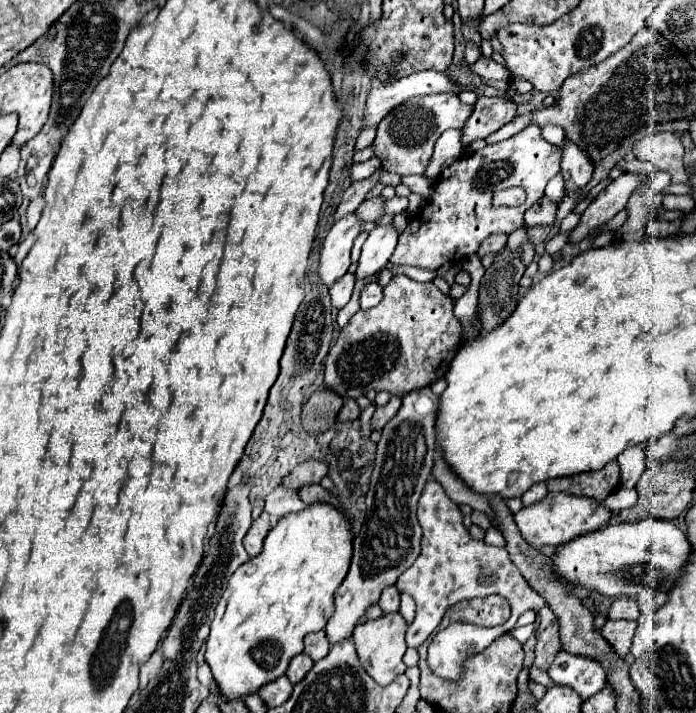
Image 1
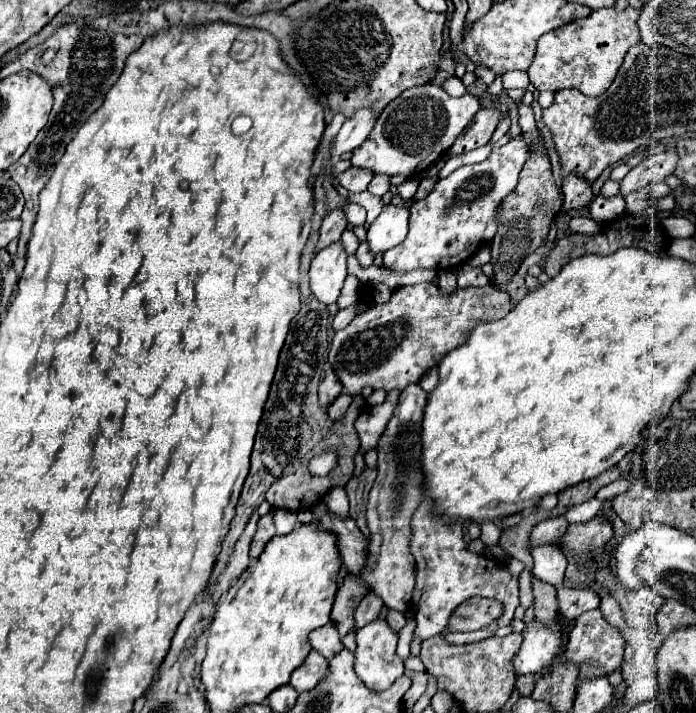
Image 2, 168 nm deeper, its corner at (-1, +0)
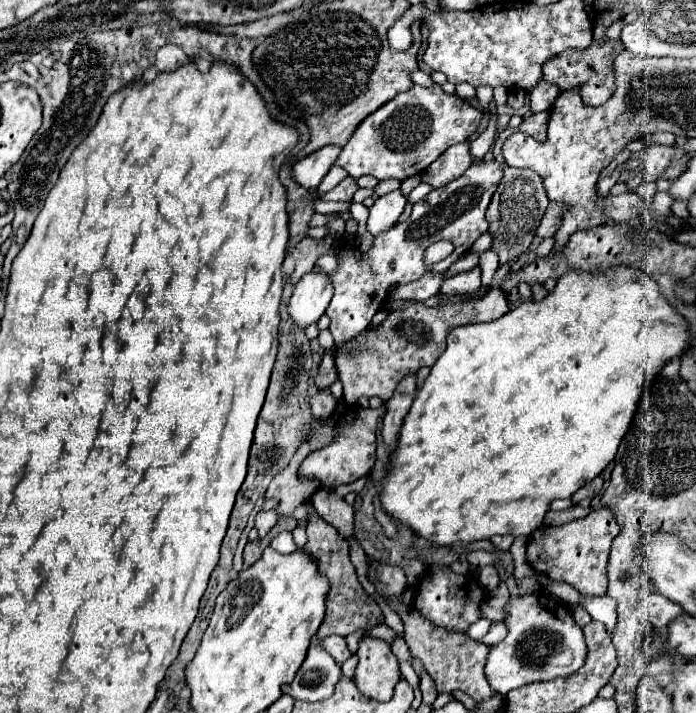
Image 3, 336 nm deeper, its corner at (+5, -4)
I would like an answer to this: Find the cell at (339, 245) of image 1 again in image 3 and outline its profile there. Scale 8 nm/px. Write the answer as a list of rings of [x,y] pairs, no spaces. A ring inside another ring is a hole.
[[[306,273],[306,277],[302,277],[302,281],[294,287],[288,305],[294,325],[298,329],[306,329],[308,325],[316,323],[324,315],[332,293],[334,289],[326,273]]]

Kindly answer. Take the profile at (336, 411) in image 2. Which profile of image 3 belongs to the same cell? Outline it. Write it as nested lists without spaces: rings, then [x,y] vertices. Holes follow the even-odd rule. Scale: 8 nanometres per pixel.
[[[320,389],[314,395],[310,395],[310,407],[312,407],[312,415],[322,421],[328,419],[336,409],[336,399],[328,389]]]

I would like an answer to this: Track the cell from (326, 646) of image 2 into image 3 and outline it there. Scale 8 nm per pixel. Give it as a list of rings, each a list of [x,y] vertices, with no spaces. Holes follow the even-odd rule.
[[[338,635],[326,637],[326,641],[320,641],[320,645],[322,645],[326,651],[330,651],[330,655],[338,661],[338,665],[342,665],[348,657],[352,657],[346,641],[344,641],[342,637],[338,637]]]

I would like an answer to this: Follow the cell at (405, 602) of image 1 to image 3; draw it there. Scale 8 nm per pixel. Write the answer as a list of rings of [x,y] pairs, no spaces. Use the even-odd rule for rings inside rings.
[[[400,663],[400,673],[402,673],[402,677],[408,681],[408,685],[410,685],[412,689],[418,687],[420,677],[418,677],[418,673],[412,669],[412,665],[408,665],[408,663]]]

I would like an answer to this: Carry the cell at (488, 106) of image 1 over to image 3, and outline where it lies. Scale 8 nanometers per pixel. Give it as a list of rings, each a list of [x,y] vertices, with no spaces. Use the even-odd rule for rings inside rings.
[[[468,141],[446,149],[446,153],[438,157],[438,161],[434,161],[430,167],[422,171],[422,181],[432,185],[432,189],[438,189],[460,177],[472,165],[472,155],[468,149],[470,149]]]

